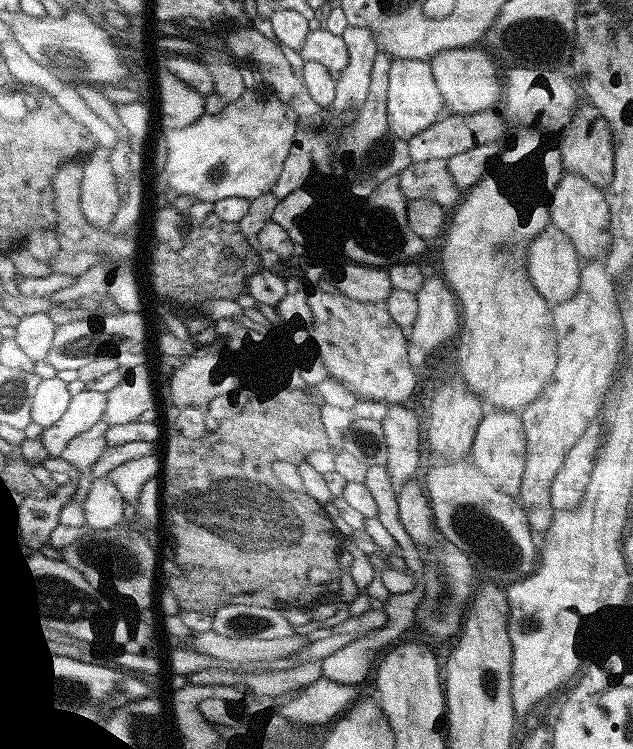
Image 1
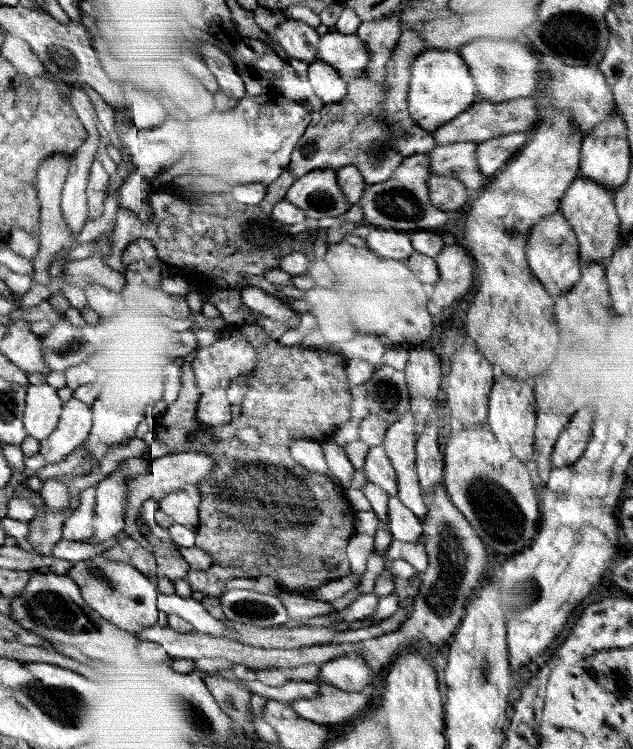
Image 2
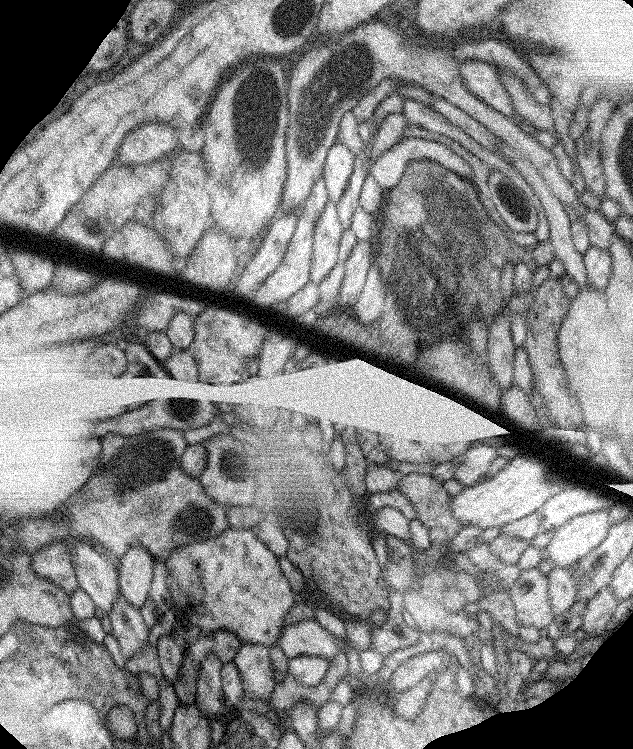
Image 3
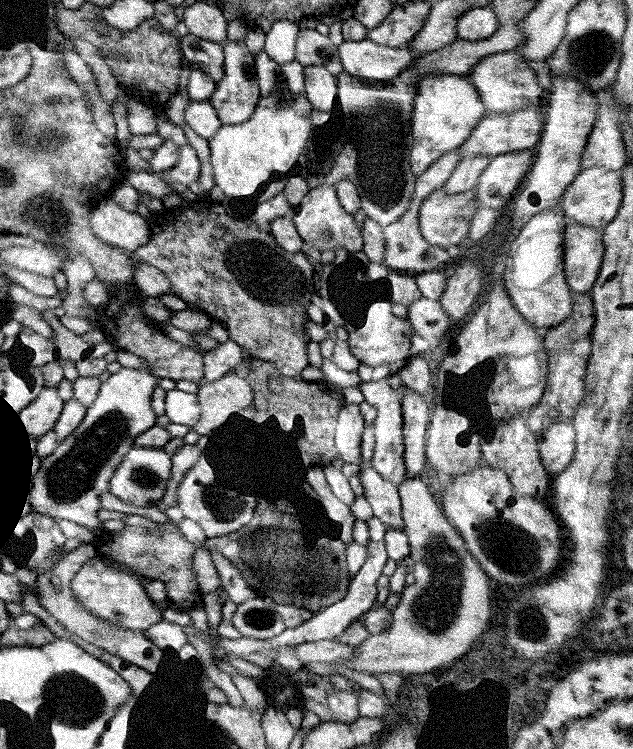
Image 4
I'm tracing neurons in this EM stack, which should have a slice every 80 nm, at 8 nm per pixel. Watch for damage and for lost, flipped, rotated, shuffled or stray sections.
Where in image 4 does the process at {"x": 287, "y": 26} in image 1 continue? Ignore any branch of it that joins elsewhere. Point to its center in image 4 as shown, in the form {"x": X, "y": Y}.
{"x": 311, "y": 48}

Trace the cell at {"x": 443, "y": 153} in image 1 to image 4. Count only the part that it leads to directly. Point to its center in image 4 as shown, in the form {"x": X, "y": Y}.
{"x": 516, "y": 131}

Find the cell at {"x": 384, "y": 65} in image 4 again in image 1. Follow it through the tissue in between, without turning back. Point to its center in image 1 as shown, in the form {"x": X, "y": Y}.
{"x": 333, "y": 52}

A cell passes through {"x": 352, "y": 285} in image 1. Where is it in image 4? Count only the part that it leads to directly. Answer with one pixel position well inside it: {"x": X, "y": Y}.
{"x": 398, "y": 287}

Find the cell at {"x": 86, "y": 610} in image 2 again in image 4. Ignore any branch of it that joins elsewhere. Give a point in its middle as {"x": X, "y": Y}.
{"x": 55, "y": 593}

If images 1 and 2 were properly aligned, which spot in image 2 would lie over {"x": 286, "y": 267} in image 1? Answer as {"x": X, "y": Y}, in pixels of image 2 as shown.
{"x": 305, "y": 239}

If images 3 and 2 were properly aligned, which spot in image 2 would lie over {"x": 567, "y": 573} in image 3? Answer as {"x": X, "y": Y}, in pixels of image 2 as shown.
{"x": 21, "y": 392}

